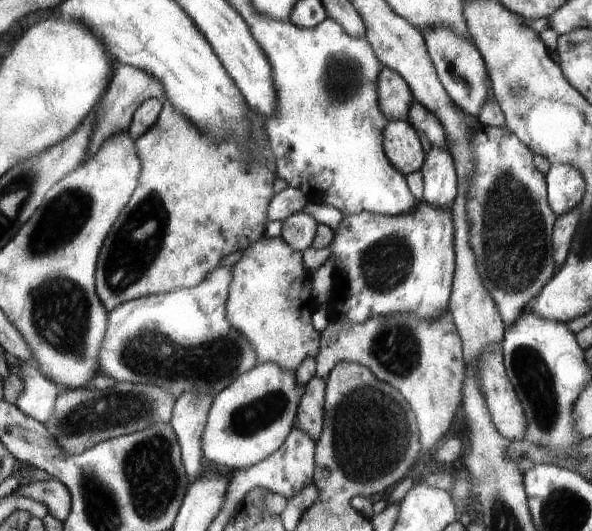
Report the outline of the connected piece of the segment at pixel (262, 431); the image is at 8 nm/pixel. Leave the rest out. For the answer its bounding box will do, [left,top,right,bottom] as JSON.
[202,363,301,472]

